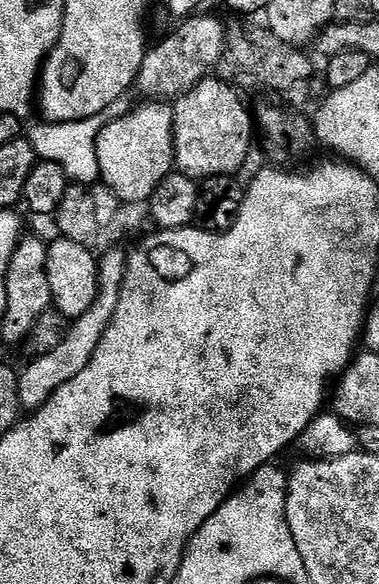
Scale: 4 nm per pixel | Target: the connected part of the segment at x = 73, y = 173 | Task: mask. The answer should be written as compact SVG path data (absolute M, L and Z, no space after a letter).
M131 92L118 97L113 104L102 109L101 113L92 117L83 118L82 121L49 123L40 121L28 132L31 147L34 149L39 160L48 163L62 165L71 182L78 185L92 185L98 181L100 169L97 157L97 139L100 131L108 124L128 115L136 105L135 97Z

